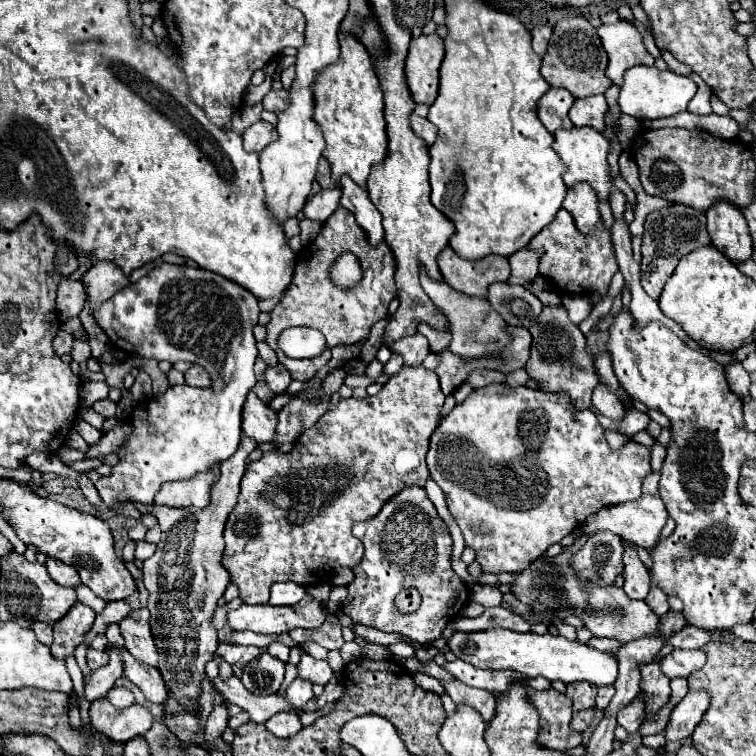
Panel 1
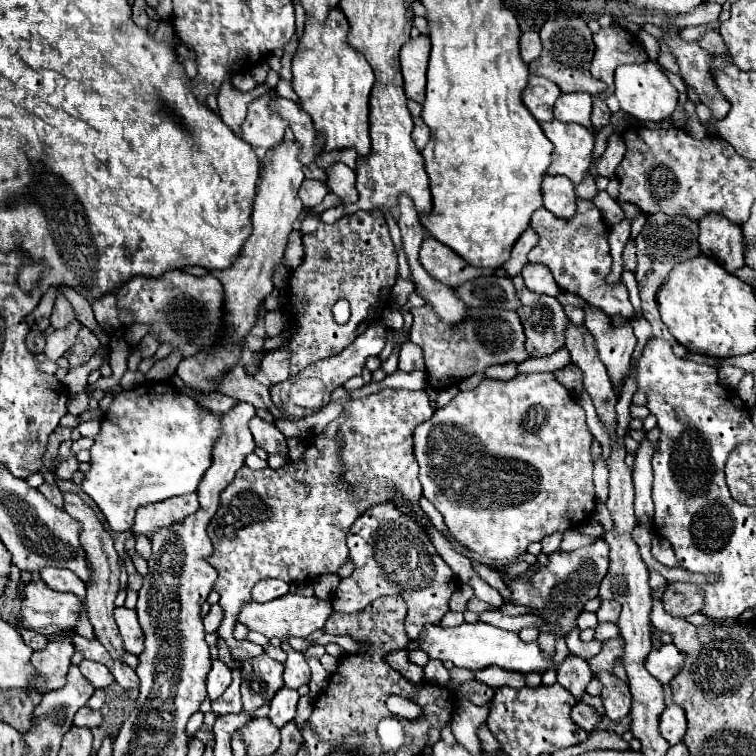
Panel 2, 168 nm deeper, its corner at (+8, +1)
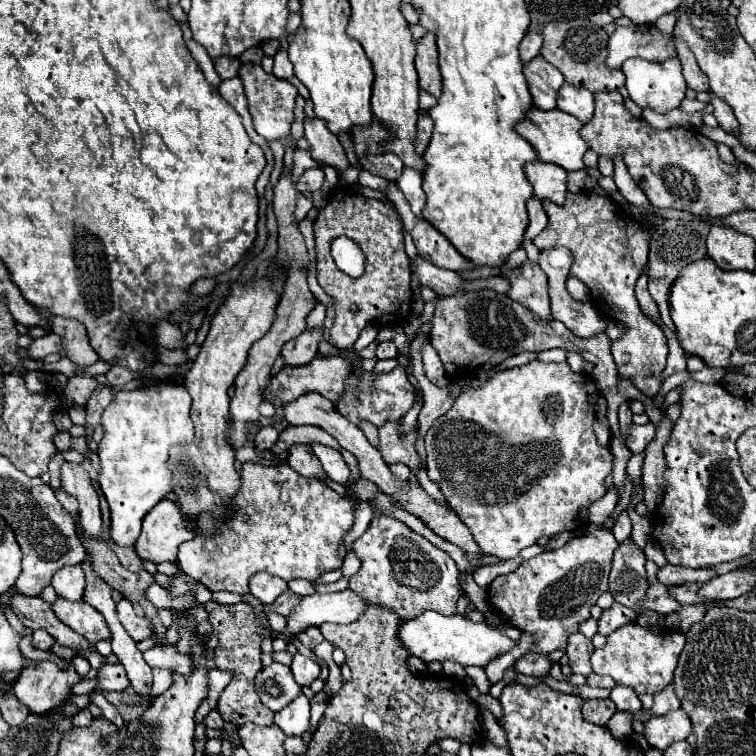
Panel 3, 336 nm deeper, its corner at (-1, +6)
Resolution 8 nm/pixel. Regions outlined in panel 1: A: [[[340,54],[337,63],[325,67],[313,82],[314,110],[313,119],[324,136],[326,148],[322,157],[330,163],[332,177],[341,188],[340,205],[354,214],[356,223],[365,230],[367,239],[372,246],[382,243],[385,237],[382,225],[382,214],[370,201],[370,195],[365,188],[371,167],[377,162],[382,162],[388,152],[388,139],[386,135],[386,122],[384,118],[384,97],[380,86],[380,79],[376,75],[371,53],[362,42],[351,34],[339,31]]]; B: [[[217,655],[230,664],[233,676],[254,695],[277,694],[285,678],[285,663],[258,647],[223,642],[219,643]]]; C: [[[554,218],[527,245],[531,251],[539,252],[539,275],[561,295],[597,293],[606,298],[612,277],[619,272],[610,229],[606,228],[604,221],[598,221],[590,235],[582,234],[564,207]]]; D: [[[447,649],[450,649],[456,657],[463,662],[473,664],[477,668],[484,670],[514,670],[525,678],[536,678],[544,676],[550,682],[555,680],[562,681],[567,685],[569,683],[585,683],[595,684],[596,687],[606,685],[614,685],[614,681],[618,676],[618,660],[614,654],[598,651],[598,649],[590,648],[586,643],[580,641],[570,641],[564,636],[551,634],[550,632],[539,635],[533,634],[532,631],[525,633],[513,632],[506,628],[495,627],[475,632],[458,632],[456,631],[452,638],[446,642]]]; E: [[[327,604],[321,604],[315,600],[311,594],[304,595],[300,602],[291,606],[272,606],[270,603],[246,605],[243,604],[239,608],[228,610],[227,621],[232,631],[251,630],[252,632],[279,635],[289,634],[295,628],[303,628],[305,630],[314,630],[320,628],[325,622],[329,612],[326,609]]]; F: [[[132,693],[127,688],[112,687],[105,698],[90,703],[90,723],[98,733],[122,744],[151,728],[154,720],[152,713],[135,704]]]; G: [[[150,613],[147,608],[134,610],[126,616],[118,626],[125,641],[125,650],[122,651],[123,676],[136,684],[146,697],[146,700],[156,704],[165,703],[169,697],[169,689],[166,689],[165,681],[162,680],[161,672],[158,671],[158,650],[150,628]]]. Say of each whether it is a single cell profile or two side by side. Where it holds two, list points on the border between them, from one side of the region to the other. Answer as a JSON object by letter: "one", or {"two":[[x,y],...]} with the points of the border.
{"A":{"two":[[338,181],[346,174],[355,183],[364,187]]},"B":{"two":[[262,650],[259,655],[254,657],[242,669],[239,678]]},"C":"one","D":"one","E":"one","F":{"two":[[104,698],[119,708],[134,704]]},"G":{"two":[[125,648],[137,659],[150,666],[157,667]]}}

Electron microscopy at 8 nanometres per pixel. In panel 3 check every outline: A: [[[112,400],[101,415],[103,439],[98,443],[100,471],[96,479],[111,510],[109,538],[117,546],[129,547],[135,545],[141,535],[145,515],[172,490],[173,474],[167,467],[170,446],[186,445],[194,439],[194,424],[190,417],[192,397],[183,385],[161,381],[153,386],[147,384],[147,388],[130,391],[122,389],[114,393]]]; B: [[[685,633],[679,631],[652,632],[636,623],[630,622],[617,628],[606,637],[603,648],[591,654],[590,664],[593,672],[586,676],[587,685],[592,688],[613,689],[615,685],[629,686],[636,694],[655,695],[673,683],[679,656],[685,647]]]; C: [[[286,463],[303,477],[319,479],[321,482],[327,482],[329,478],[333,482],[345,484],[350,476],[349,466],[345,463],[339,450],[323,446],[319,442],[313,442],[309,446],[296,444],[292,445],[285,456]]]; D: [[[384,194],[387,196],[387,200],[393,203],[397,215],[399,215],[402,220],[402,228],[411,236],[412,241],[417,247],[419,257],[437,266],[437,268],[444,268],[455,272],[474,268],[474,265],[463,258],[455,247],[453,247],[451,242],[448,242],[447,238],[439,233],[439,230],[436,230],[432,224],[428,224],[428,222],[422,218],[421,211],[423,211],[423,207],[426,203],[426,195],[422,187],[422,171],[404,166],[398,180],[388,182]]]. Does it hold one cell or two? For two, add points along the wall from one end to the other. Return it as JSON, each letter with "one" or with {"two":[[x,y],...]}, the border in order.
{"A":"one","B":{"two":[[593,672],[608,675],[616,684]]},"C":{"two":[[310,445],[310,449],[329,477]]},"D":{"two":[[396,181],[396,186],[410,206],[410,209],[421,217]]}}

